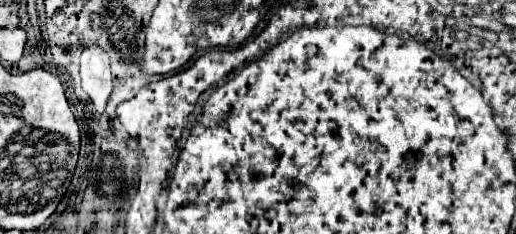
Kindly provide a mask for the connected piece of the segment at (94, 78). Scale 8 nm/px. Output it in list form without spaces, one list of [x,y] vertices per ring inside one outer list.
[[[87,46],[81,54],[81,82],[97,112],[105,110],[111,94],[109,58],[101,46]]]

